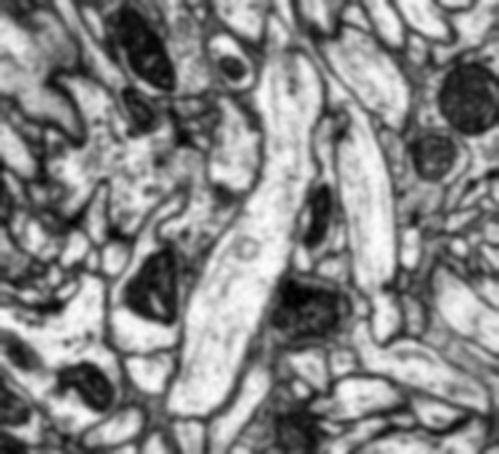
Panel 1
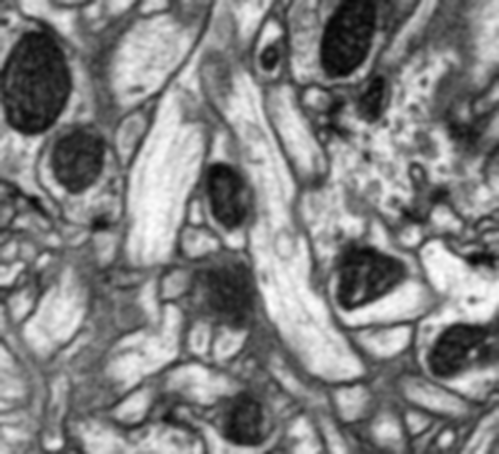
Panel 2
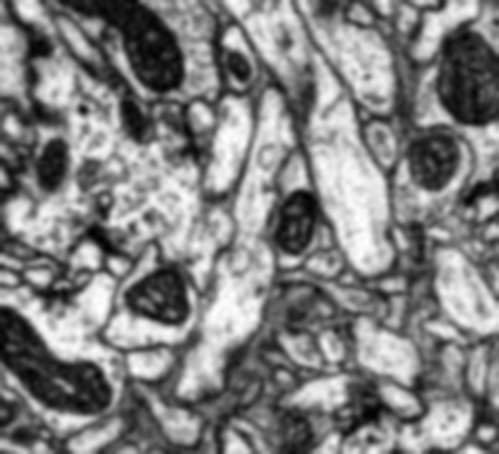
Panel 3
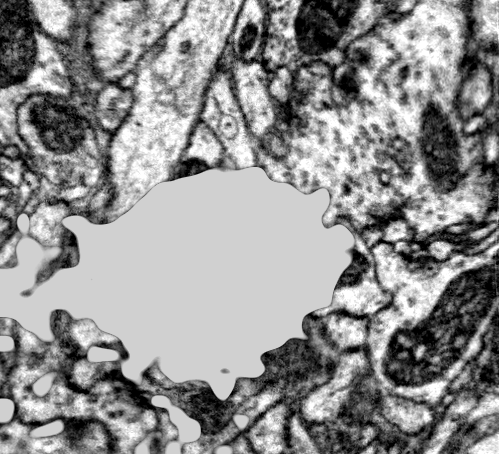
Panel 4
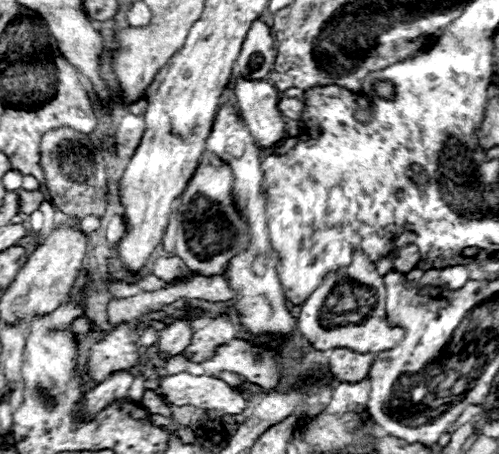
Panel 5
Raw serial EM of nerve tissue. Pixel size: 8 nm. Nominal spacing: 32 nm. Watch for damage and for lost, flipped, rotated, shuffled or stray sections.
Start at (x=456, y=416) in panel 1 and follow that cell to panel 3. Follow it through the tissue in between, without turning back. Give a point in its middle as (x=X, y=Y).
(x=407, y=405)

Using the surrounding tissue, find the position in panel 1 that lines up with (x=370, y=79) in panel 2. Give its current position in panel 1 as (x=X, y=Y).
(x=132, y=92)

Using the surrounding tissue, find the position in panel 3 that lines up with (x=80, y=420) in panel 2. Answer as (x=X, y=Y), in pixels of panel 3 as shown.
(x=459, y=412)

